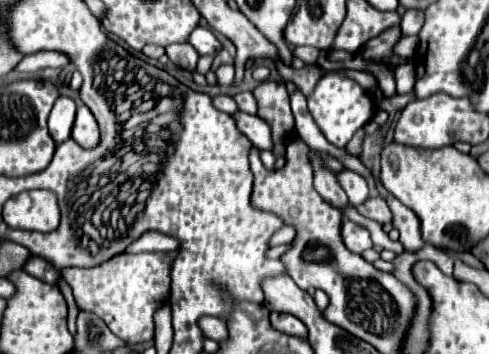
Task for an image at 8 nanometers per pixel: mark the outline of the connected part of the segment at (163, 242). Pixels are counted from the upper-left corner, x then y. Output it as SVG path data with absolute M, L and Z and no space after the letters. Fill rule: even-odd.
M147 232L137 242L133 242L127 252L173 252L177 242L159 232Z

